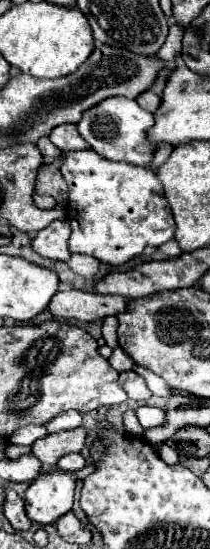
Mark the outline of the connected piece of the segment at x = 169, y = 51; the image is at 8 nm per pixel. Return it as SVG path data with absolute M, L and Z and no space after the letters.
M170 19L170 33L168 33L168 39L166 39L166 43L158 49L156 57L158 57L160 61L172 63L172 61L180 55L180 51L182 51L182 27L180 27L174 19Z

